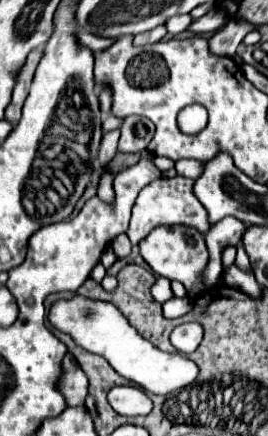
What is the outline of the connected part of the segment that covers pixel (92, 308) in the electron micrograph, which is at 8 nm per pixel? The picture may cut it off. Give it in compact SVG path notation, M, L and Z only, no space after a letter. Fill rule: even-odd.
M75 295L71 301L55 301L49 311L49 321L63 333L69 333L75 345L97 353L109 361L109 365L127 381L135 383L137 387L155 393L167 395L177 389L191 385L197 379L197 365L183 353L163 353L153 343L143 339L123 317L123 313L107 303L89 299L83 295ZM127 353L127 357L123 357Z

